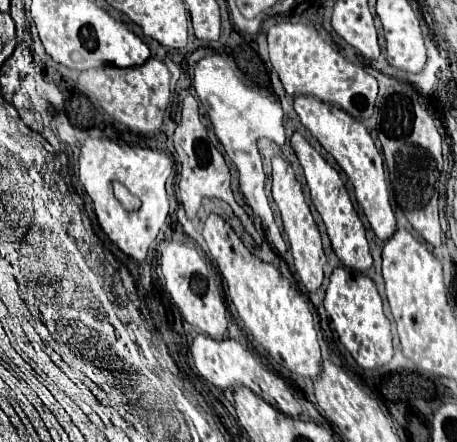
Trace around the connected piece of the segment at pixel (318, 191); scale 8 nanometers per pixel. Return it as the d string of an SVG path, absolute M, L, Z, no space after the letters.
M296 131L290 139L292 143L292 149L304 169L304 175L306 175L306 183L312 191L312 201L316 205L316 211L320 213L324 225L326 225L326 231L328 231L328 237L332 241L332 249L336 253L336 257L350 269L356 269L356 271L366 271L372 267L372 257L370 257L370 251L368 251L368 241L366 241L366 235L364 235L364 225L350 201L350 195L346 191L346 185L340 177L340 173L330 167L320 155L318 151Z

